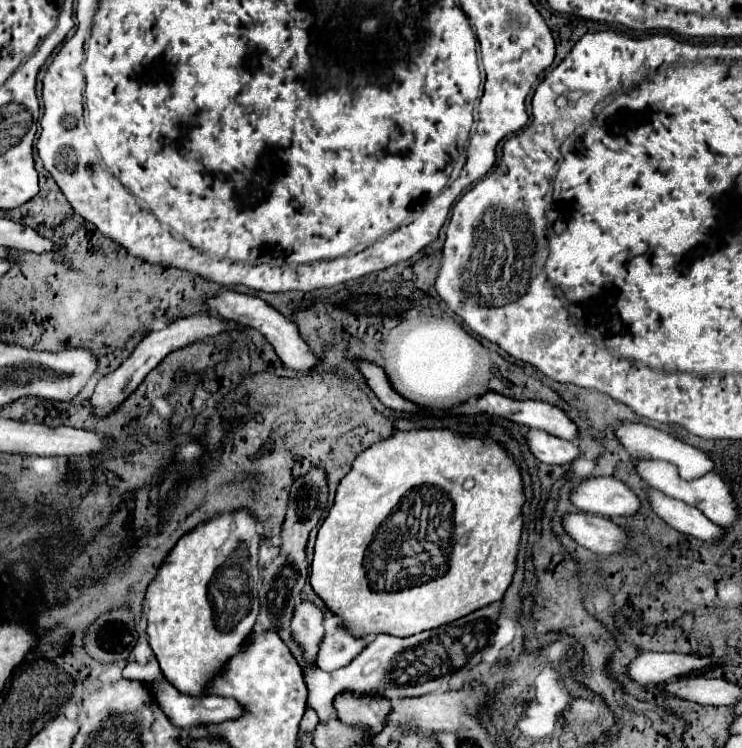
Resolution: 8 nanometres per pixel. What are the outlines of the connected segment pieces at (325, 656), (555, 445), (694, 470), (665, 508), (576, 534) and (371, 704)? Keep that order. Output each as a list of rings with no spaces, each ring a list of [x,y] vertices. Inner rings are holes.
[[[338,626],[336,634],[324,636],[324,642],[320,644],[318,668],[328,672],[346,666],[346,662],[352,662],[352,658],[364,650],[364,642],[370,642],[370,638],[352,638],[352,634]]]
[[[530,428],[524,432],[524,438],[530,452],[544,464],[568,464],[580,454],[580,450],[570,440],[556,438],[544,430]]]
[[[618,422],[616,430],[614,430],[614,436],[618,438],[618,442],[634,456],[634,458],[644,458],[644,460],[664,460],[664,462],[672,462],[678,466],[680,470],[680,476],[692,480],[692,478],[698,478],[710,470],[714,470],[714,464],[710,462],[710,458],[694,448],[694,446],[688,446],[672,436],[668,436],[666,432],[662,430],[656,430],[652,426],[646,426],[646,424],[634,424],[634,422]]]
[[[646,488],[646,494],[648,494],[652,510],[678,532],[690,534],[690,536],[710,542],[710,544],[720,542],[720,538],[724,536],[724,530],[720,526],[716,526],[714,522],[710,522],[698,508],[688,506],[682,500],[670,498],[656,488]]]
[[[586,512],[564,514],[562,526],[576,544],[592,550],[594,554],[620,552],[628,538],[628,534],[608,518]]]
[[[342,694],[336,700],[336,710],[344,724],[360,724],[368,732],[380,732],[384,728],[384,718],[390,712],[390,702],[376,702],[376,698],[352,698],[352,694]]]

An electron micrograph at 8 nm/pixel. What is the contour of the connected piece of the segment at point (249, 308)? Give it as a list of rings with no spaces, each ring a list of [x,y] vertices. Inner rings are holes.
[[[228,290],[228,292],[222,292],[216,298],[208,300],[208,306],[216,308],[216,312],[222,318],[236,318],[236,322],[244,322],[244,326],[250,326],[250,328],[262,332],[266,336],[266,340],[274,346],[278,358],[284,362],[286,368],[292,368],[296,372],[312,372],[320,364],[320,356],[316,356],[312,352],[312,348],[304,342],[304,338],[298,332],[298,326],[292,320],[288,320],[286,316],[282,316],[278,310],[268,306],[264,300]]]

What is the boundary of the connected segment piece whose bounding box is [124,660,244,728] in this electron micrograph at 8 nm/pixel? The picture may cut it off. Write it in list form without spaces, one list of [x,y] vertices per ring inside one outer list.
[[[152,660],[150,664],[138,664],[138,662],[128,662],[124,668],[124,678],[128,680],[138,680],[142,684],[146,684],[152,692],[152,700],[158,704],[158,708],[168,716],[168,720],[172,720],[174,726],[180,728],[192,728],[196,724],[220,724],[226,720],[236,720],[244,714],[244,708],[240,706],[238,700],[234,698],[224,698],[224,696],[204,696],[204,698],[192,698],[186,694],[180,694],[170,682],[166,682],[166,678],[162,676],[158,662]]]

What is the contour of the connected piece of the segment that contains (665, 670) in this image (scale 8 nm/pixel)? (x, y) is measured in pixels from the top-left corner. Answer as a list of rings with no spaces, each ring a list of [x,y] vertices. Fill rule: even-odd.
[[[640,652],[628,664],[628,678],[636,684],[648,686],[658,682],[670,682],[680,676],[688,676],[702,668],[712,668],[714,662],[696,654],[666,654],[666,652]]]

